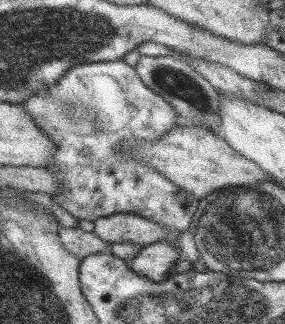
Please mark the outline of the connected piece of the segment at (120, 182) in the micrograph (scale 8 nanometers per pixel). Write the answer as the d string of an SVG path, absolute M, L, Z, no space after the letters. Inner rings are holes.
M124 59L74 65L56 83L42 87L36 91L36 95L24 99L20 106L24 106L24 110L34 118L36 126L42 128L54 142L55 161L46 168L58 178L58 182L62 182L62 187L56 191L56 195L50 196L76 219L94 222L115 213L134 213L179 232L185 232L190 227L199 199L172 183L160 171L138 164L131 156L123 159L121 151L130 151L130 146L134 146L132 142L138 144L138 140L156 140L178 126L178 113L170 101L144 85L135 67Z

